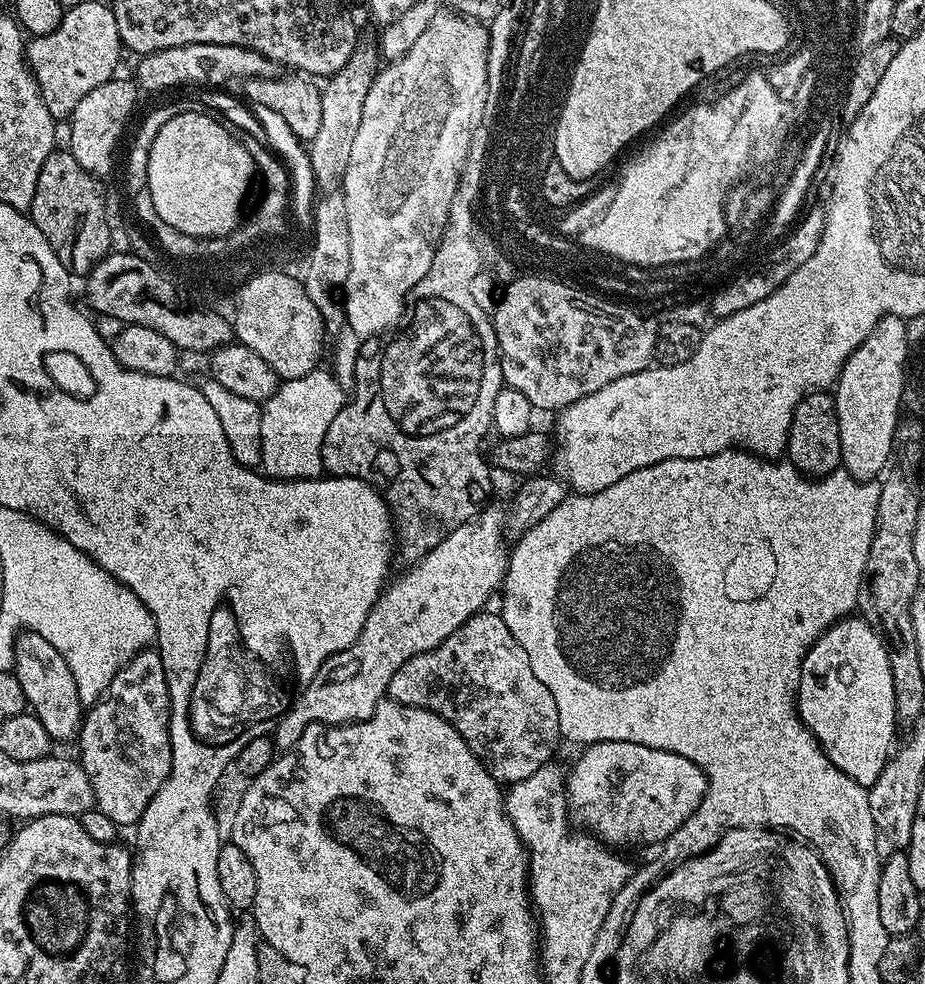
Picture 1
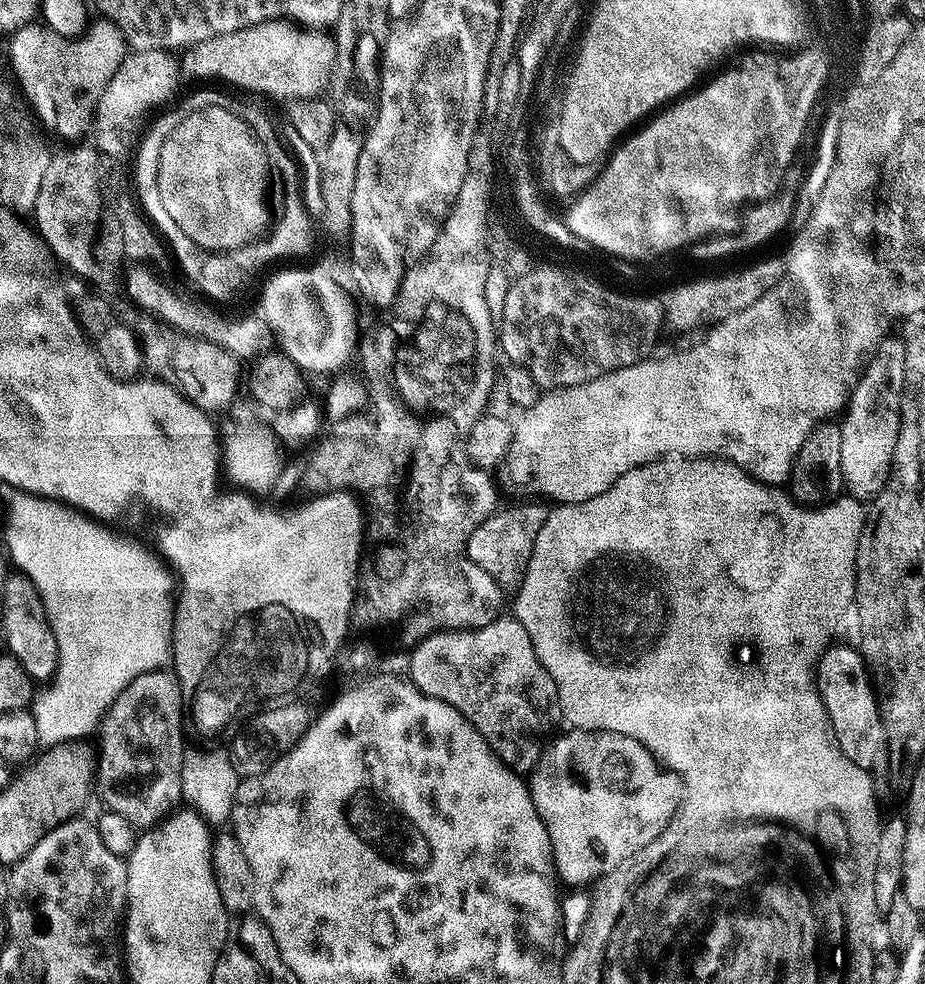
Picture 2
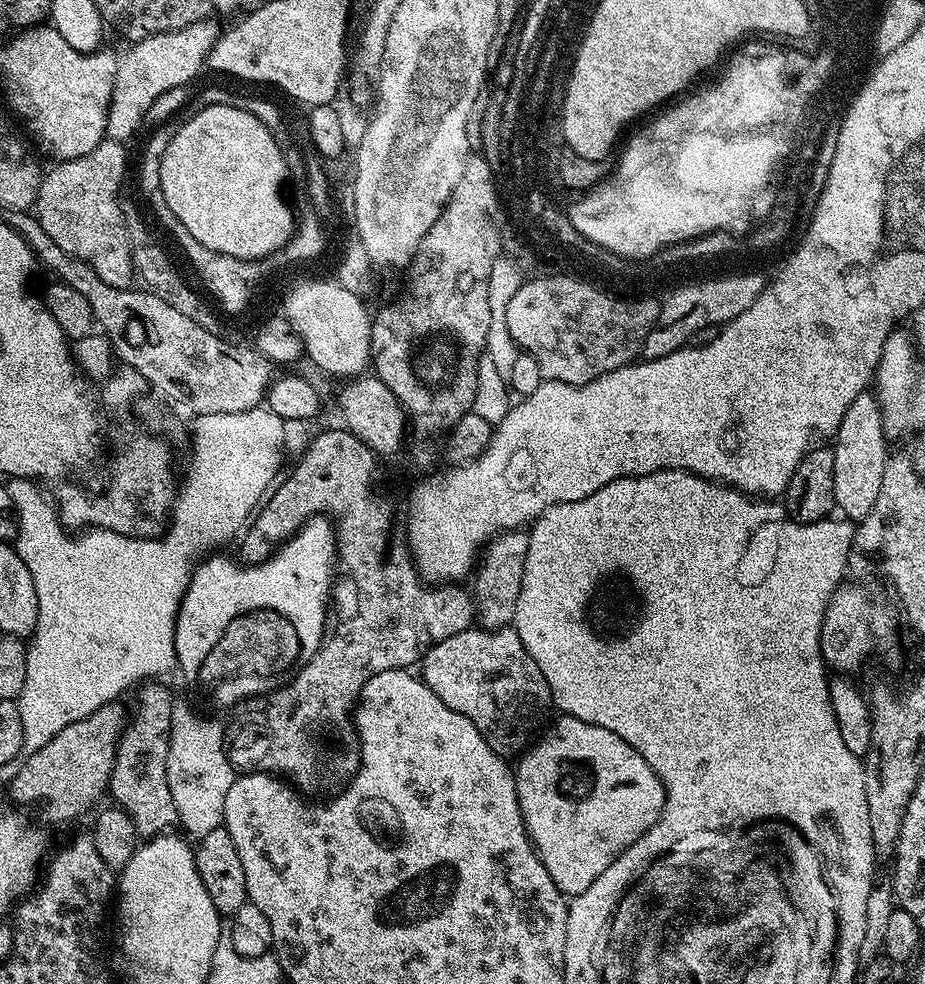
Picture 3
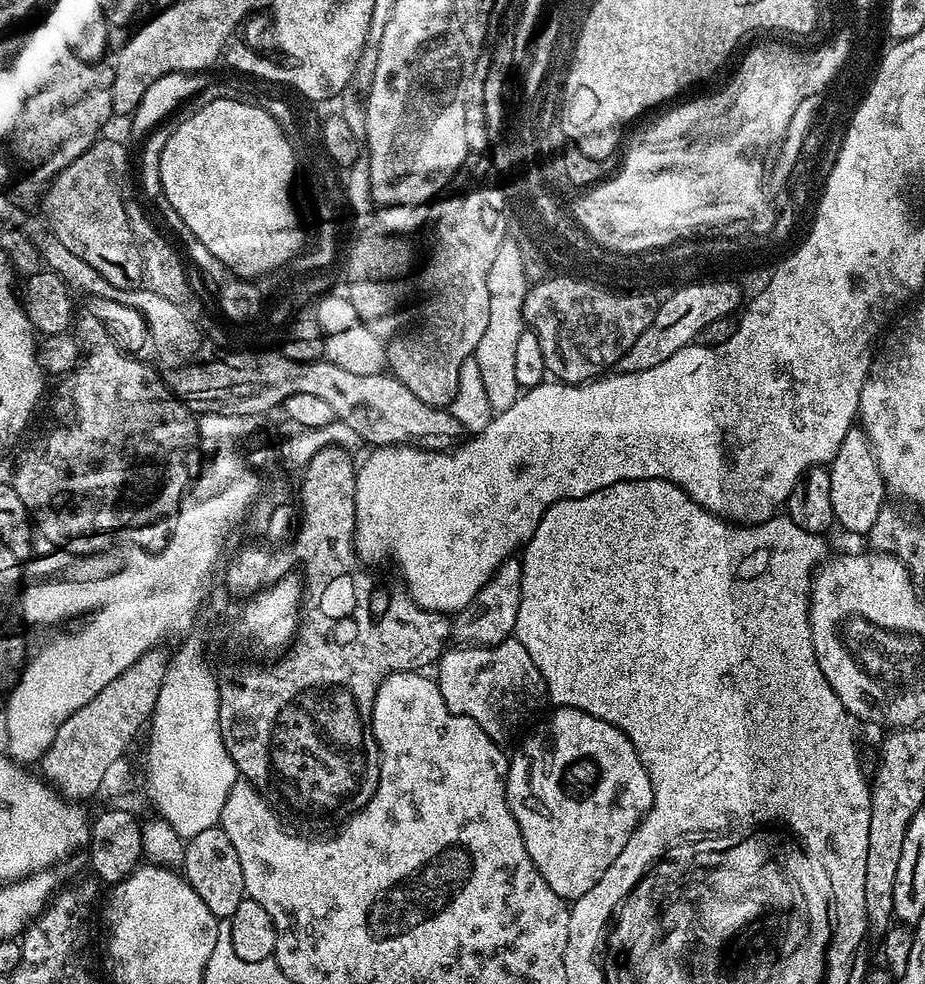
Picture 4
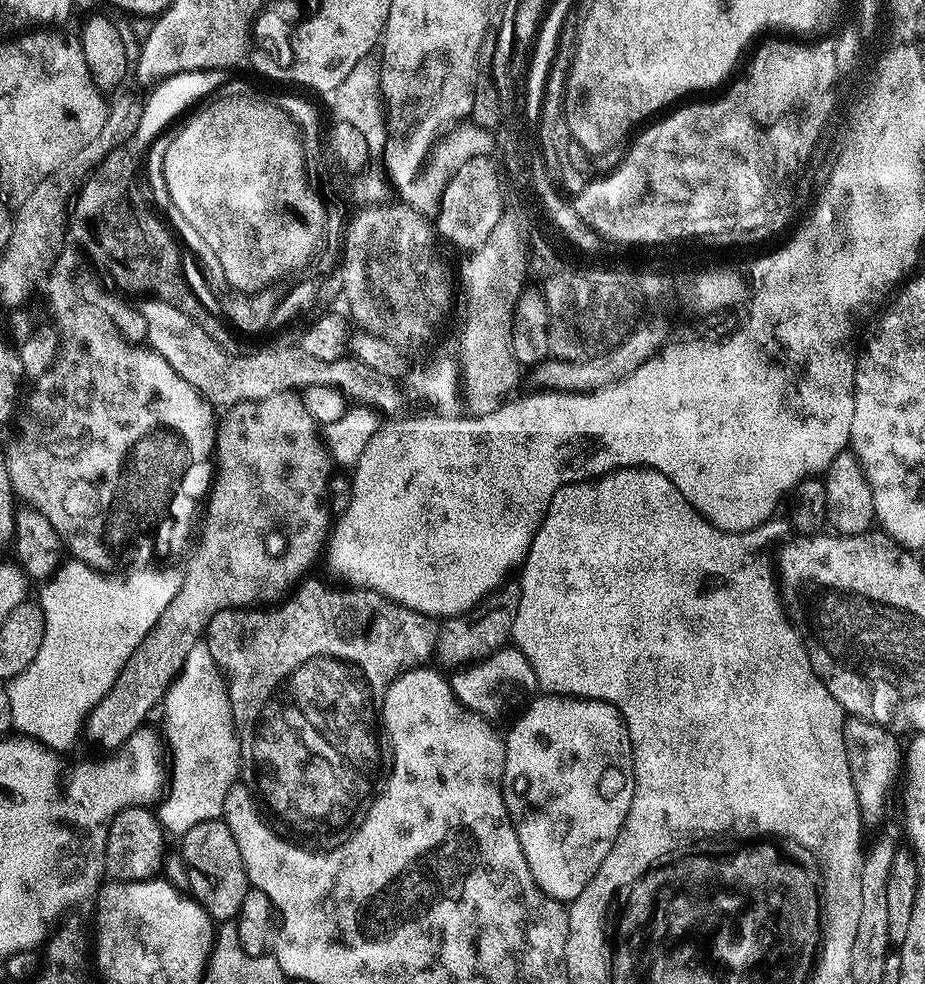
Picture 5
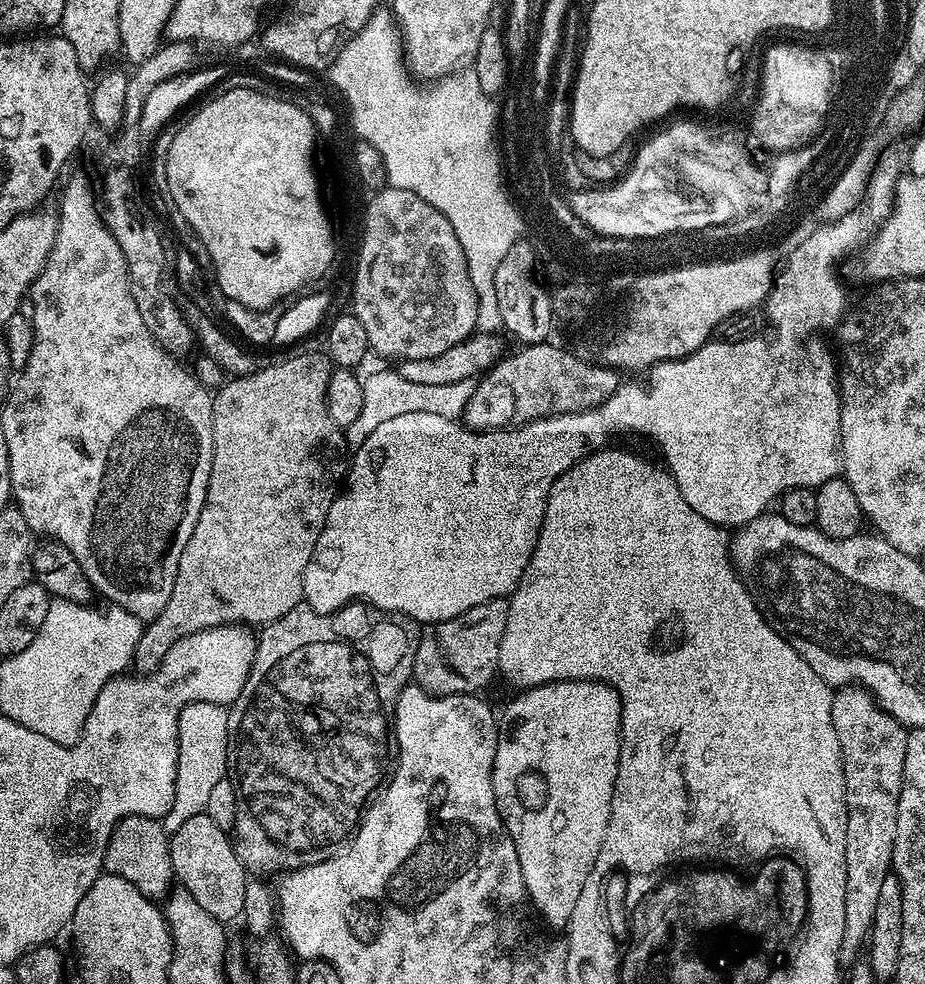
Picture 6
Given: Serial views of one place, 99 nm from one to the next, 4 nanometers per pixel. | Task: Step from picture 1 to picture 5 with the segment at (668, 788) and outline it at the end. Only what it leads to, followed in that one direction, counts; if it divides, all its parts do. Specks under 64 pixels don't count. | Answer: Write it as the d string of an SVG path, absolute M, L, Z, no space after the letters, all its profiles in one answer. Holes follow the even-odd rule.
M567 694L537 695L516 718L517 720L513 722L508 736L506 732L506 739L504 740L504 753L506 754L502 781L504 805L510 814L512 825L518 834L518 842L522 846L522 854L526 854L526 866L530 866L530 874L534 874L536 885L551 900L571 902L574 898L578 898L578 894L582 894L582 890L586 890L586 882L590 882L590 878L594 878L594 874L598 874L598 866L602 866L606 854L610 854L630 810L633 790L632 743L628 737L630 724L629 721L624 721L627 720L625 713L620 712L614 705L608 704L604 700L586 700Z

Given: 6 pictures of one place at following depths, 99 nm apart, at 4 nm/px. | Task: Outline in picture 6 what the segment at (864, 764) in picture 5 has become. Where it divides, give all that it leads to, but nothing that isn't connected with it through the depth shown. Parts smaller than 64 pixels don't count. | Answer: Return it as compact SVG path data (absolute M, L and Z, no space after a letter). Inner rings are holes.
M844 686L832 697L832 721L834 734L838 734L838 746L844 763L844 789L846 790L846 920L842 926L840 963L851 966L857 963L868 932L874 922L874 910L878 908L878 893L882 882L892 872L894 830L898 822L898 798L904 781L906 742L909 729L899 724L884 711L866 689L859 686Z

